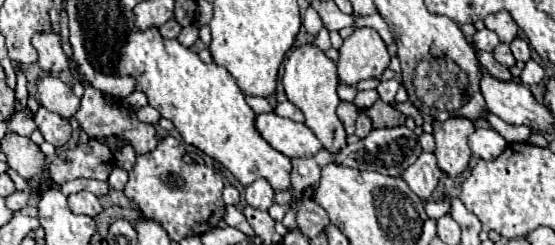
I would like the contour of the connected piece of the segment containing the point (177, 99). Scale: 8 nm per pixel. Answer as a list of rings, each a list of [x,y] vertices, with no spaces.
[[[152,26],[144,32],[136,28],[128,30],[118,48],[114,74],[132,76],[136,90],[148,96],[148,104],[154,106],[162,118],[174,122],[182,140],[218,160],[240,184],[248,186],[256,178],[266,178],[276,192],[290,188],[290,158],[274,150],[258,134],[254,128],[256,114],[246,104],[244,94],[226,68],[214,62],[204,64],[194,50],[182,46],[176,38],[164,38],[158,28]]]

